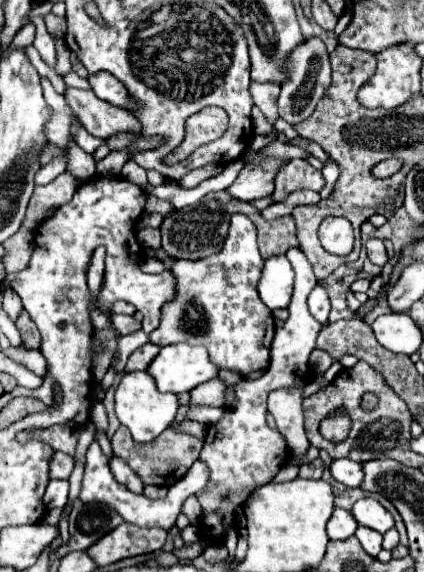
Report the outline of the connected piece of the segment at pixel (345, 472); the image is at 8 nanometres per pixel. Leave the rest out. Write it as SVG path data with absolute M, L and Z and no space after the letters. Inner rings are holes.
M348 458L332 460L332 464L330 464L328 470L330 470L330 474L332 474L334 480L342 482L344 486L352 486L352 488L360 486L362 476L364 476L364 474L362 474L362 464L352 462L352 460L348 460Z

